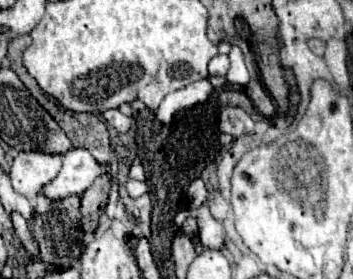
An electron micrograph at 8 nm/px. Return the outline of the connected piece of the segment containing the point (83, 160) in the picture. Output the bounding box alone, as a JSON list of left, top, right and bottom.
[42,148,106,200]

